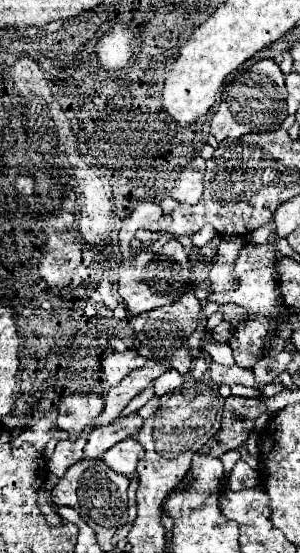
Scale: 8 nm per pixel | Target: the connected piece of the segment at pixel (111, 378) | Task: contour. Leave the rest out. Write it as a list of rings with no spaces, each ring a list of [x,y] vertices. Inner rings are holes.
[[[128,349],[123,353],[110,352],[110,356],[102,360],[102,398],[106,396],[110,386],[116,386],[126,374],[143,367],[144,364],[146,358],[142,358],[137,350]]]

